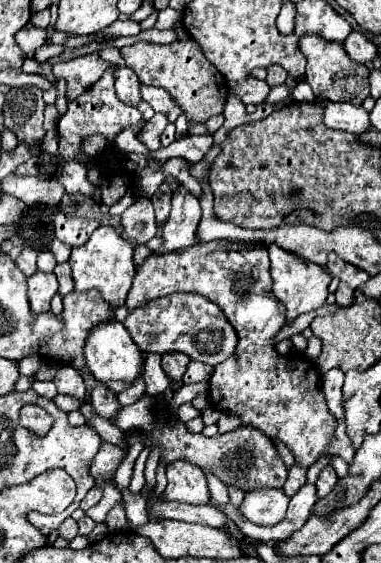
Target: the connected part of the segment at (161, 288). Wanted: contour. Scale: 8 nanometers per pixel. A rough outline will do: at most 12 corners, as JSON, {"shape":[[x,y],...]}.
{"shape":[[263,245],[149,255],[129,311],[177,291],[217,303],[235,353],[211,405],[311,467],[335,417],[309,359],[271,345],[285,325]]}

